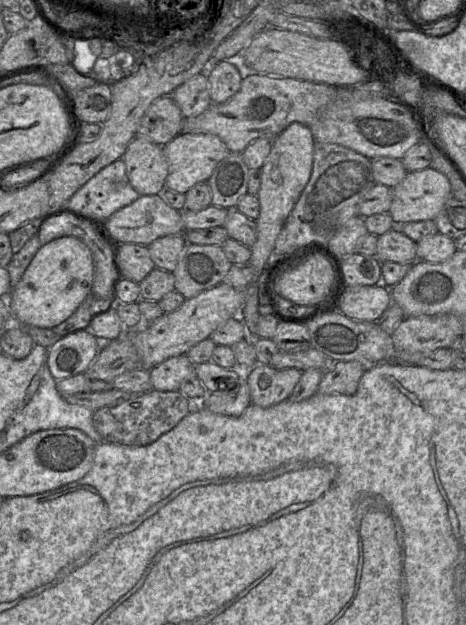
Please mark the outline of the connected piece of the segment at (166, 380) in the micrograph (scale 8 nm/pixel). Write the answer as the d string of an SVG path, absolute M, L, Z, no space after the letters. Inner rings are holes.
M186 354L171 357L150 370L153 390L178 391L184 379L195 373L195 365Z

